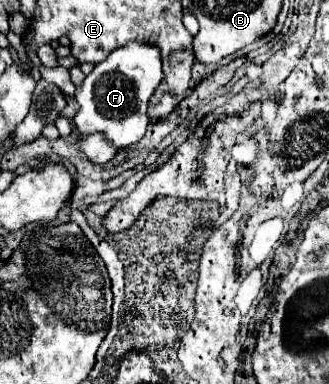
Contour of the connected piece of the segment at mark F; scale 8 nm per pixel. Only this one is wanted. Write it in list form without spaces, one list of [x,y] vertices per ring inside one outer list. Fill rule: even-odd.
[[[129,41],[127,45],[113,49],[105,61],[95,65],[95,69],[85,77],[83,85],[77,87],[75,99],[81,105],[73,119],[77,133],[89,135],[101,131],[119,149],[137,143],[151,123],[147,107],[163,79],[161,65],[161,49],[155,43]]]

